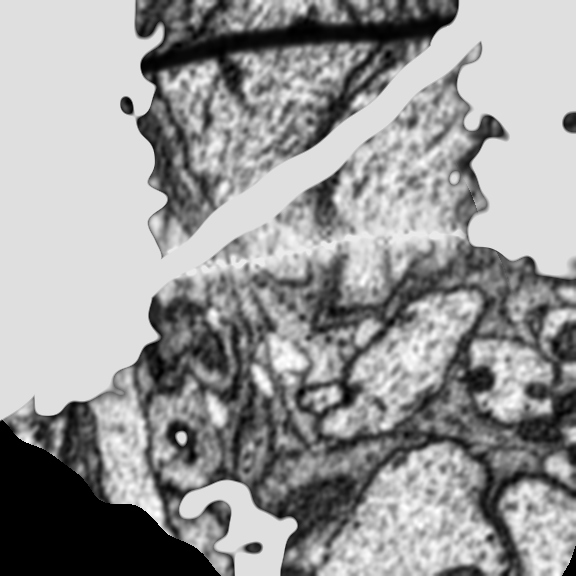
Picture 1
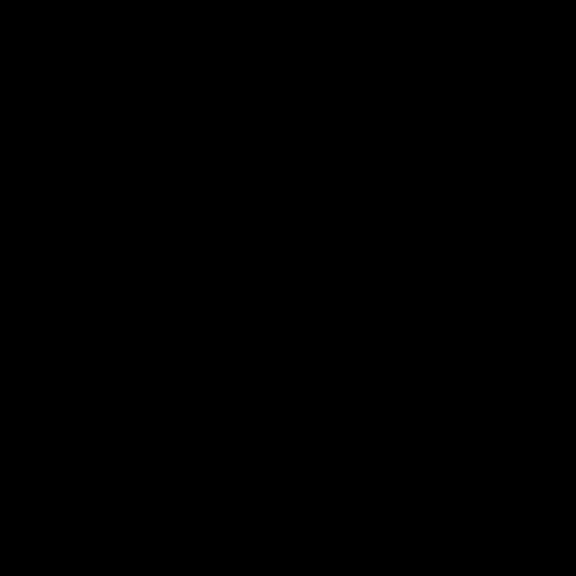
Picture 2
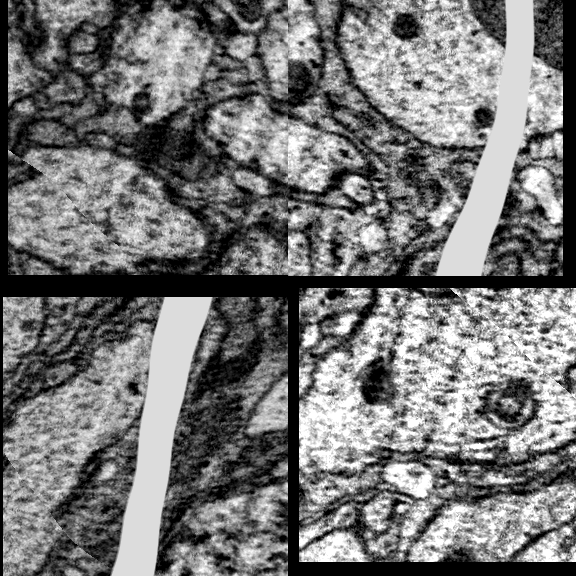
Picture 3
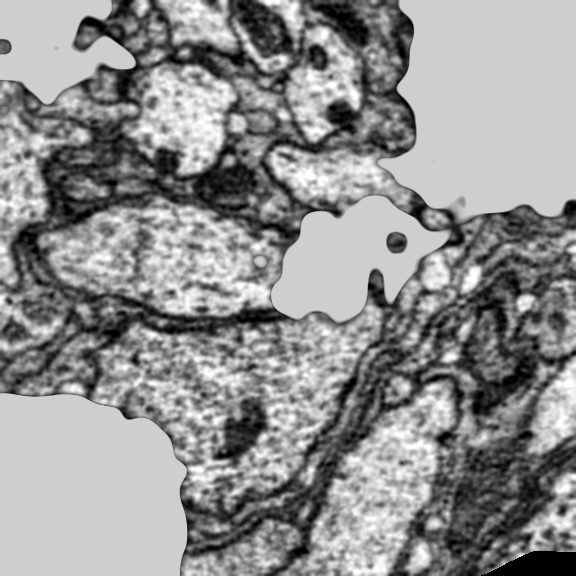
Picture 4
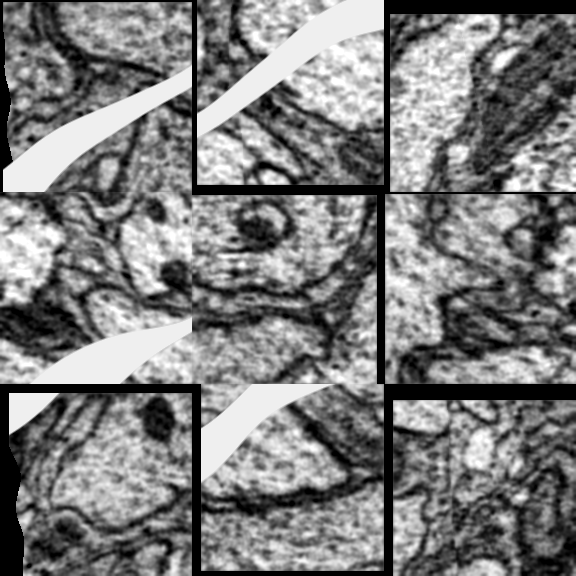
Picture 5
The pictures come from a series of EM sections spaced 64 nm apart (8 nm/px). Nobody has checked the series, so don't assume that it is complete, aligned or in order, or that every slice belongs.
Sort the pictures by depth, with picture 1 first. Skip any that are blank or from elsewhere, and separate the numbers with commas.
1, 4, 5, 3

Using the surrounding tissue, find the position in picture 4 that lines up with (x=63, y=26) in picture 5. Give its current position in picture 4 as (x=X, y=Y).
(x=36, y=262)

